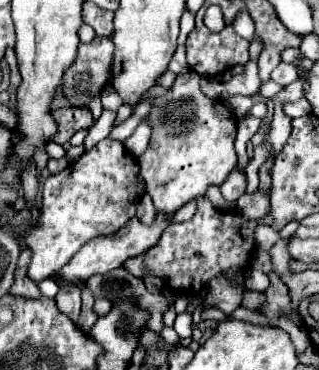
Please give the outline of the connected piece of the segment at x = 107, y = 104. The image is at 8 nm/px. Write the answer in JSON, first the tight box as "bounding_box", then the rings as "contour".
{"bounding_box":[101,87,121,111],"contour":[[[107,87],[107,91],[103,93],[101,97],[101,103],[103,103],[103,109],[109,109],[109,111],[117,111],[121,107],[121,97],[113,91],[113,87]]]}

